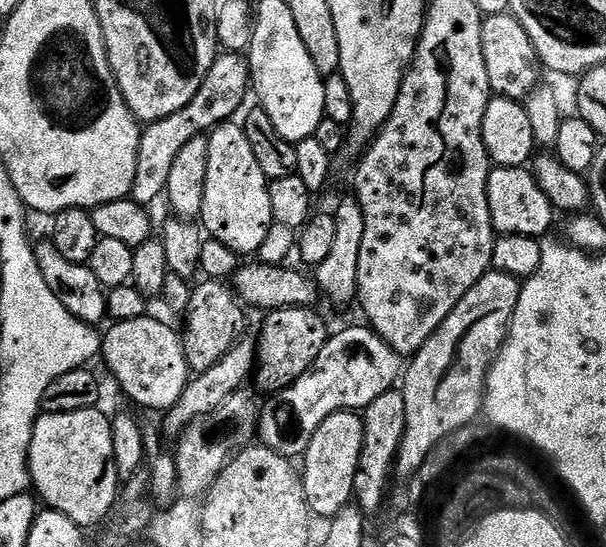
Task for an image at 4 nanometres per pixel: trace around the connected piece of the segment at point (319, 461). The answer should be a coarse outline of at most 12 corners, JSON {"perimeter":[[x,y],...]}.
{"perimeter":[[333,413],[310,435],[307,509],[332,518],[352,497],[364,419]]}

